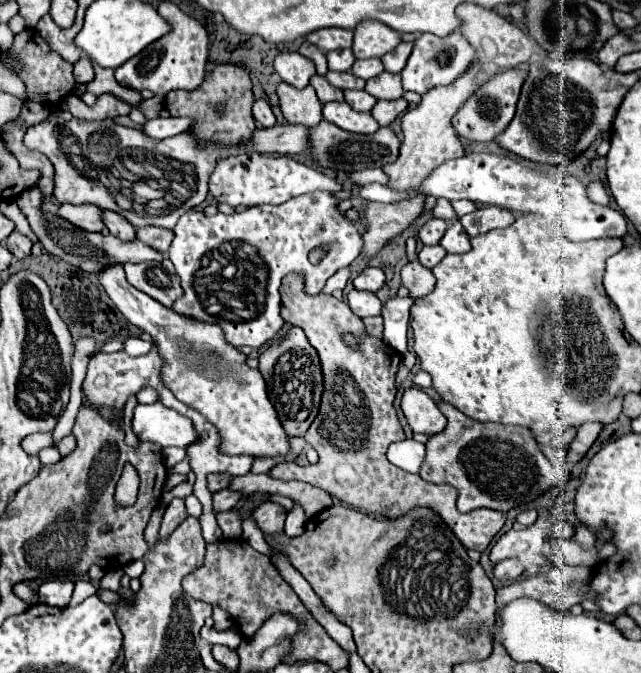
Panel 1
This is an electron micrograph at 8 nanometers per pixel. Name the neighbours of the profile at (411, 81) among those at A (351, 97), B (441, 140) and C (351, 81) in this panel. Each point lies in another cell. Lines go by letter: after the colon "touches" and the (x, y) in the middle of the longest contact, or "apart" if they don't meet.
A: apart
B: touches (452, 83)
C: apart

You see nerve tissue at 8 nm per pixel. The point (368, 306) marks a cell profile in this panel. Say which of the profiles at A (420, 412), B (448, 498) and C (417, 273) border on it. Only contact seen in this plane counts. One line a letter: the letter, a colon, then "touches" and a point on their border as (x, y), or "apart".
A: apart
B: touches (352, 311)
C: apart

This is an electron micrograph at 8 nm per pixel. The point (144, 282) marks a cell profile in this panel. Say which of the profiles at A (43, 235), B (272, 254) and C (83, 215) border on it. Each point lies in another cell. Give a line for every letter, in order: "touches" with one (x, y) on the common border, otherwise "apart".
A: touches (144, 261)
B: touches (179, 279)
C: apart

